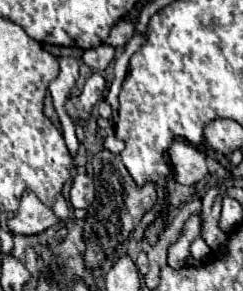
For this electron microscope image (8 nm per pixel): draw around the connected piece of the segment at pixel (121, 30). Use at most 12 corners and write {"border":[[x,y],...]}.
{"border":[[120,22],[112,28],[106,44],[126,46],[134,34],[134,24]]}

